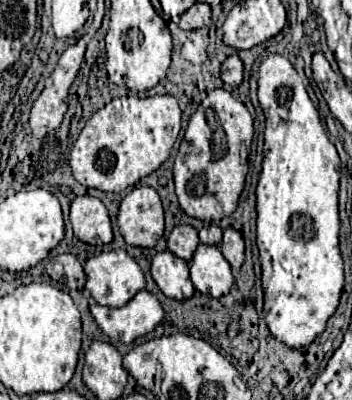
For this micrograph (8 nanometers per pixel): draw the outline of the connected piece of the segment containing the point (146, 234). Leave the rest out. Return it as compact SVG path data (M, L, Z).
M136 187L122 199L118 229L130 245L148 249L156 245L164 235L164 209L156 189Z

